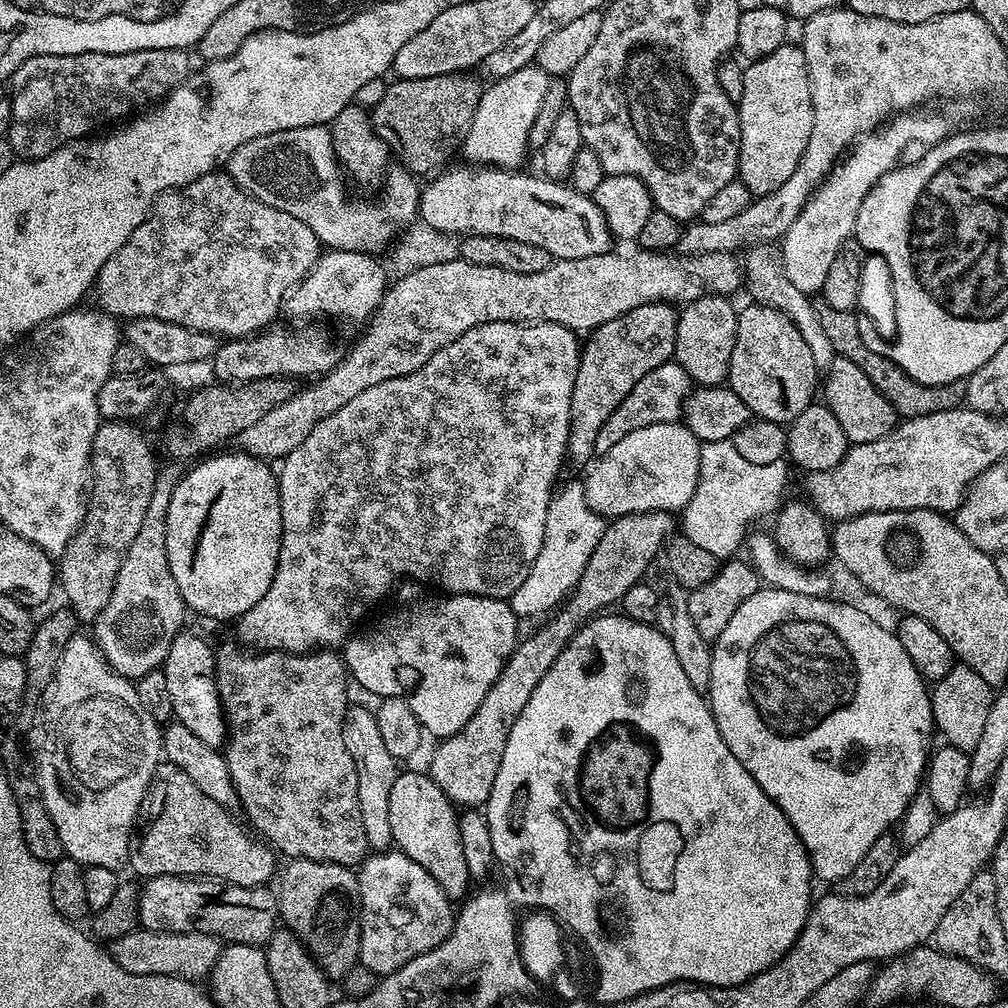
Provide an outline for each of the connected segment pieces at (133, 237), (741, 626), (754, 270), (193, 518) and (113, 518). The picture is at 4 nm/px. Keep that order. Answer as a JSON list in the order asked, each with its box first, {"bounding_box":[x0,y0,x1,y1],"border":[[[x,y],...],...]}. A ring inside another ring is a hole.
[{"bounding_box":[94,170,322,338],"border":[[[217,170],[207,172],[199,176],[194,182],[183,184],[181,188],[173,188],[170,192],[161,192],[160,197],[152,204],[152,210],[148,217],[130,234],[128,241],[102,266],[102,270],[96,275],[94,285],[94,296],[100,299],[99,307],[107,312],[109,316],[117,318],[131,318],[141,316],[142,318],[162,318],[166,322],[178,322],[190,330],[202,330],[209,332],[217,338],[243,338],[259,333],[269,327],[276,315],[281,315],[282,305],[289,292],[296,287],[300,281],[308,277],[316,260],[322,255],[322,245],[319,238],[294,214],[286,214],[286,210],[278,210],[274,206],[266,206],[258,198],[254,198],[246,190],[242,190],[232,181],[227,171]]]},{"bounding_box":[706,586,934,882],"border":[[[762,586],[738,610],[734,610],[734,618],[726,622],[726,630],[712,644],[710,658],[710,686],[706,699],[712,709],[714,718],[718,722],[718,730],[730,746],[730,754],[746,766],[746,770],[762,786],[762,790],[786,814],[790,826],[798,834],[802,846],[808,852],[808,860],[812,863],[815,879],[832,880],[838,882],[849,876],[866,858],[866,850],[878,842],[878,838],[885,835],[891,826],[899,825],[904,818],[904,812],[910,806],[916,793],[921,791],[922,781],[926,776],[926,769],[933,751],[932,736],[934,725],[932,722],[932,698],[929,685],[924,677],[918,674],[914,662],[910,662],[910,654],[902,650],[902,642],[896,637],[891,627],[883,628],[874,617],[852,604],[843,604],[837,598],[827,596],[807,596],[806,594],[790,594],[790,590],[778,590]]]},{"bounding_box":[742,243,833,366],"border":[[[775,243],[756,244],[747,249],[742,256],[742,276],[746,281],[746,292],[752,295],[751,299],[757,304],[765,304],[768,308],[774,308],[784,312],[794,326],[798,326],[798,332],[802,338],[806,338],[806,346],[814,354],[817,365],[826,366],[832,361],[833,351],[830,346],[830,338],[822,334],[822,321],[818,318],[813,297],[807,292],[797,290],[786,278],[786,266],[784,265],[783,251]]]},{"bounding_box":[166,450,282,621],"border":[[[233,450],[233,452],[217,451],[208,454],[199,462],[193,463],[187,473],[181,475],[180,481],[176,483],[174,494],[170,498],[170,510],[166,514],[166,558],[170,566],[170,574],[174,574],[174,582],[178,582],[178,590],[182,594],[185,605],[204,616],[213,616],[216,620],[235,621],[244,616],[246,610],[250,610],[270,590],[270,582],[274,582],[274,570],[278,566],[278,554],[280,553],[280,539],[282,538],[282,506],[280,505],[280,481],[277,473],[272,472],[265,461],[259,460],[257,456],[251,456],[248,452]]]},{"bounding_box":[58,422,158,622],"border":[[[104,422],[94,434],[88,510],[76,537],[58,558],[59,587],[64,587],[67,607],[80,622],[96,621],[110,602],[118,570],[142,527],[150,494],[154,494],[158,463],[147,438],[136,427],[132,422]]]}]

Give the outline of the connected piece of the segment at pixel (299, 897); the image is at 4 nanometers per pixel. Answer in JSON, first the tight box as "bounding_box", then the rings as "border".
{"bounding_box":[278,859,360,978],"border":[[[293,859],[288,869],[278,876],[278,916],[283,927],[290,929],[302,946],[318,962],[329,978],[342,978],[360,958],[360,882],[357,873],[343,864],[321,860]]]}

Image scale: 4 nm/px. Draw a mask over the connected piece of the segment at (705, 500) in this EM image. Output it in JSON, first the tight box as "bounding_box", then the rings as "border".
{"bounding_box":[682,440,790,562],"border":[[[731,440],[701,443],[700,480],[697,482],[695,499],[689,501],[682,512],[683,536],[690,538],[694,546],[714,554],[721,562],[735,557],[739,553],[736,551],[745,547],[752,519],[763,512],[775,513],[785,499],[788,468],[790,464],[787,459],[770,462],[766,466],[749,462],[738,454],[738,450],[734,450]]]}

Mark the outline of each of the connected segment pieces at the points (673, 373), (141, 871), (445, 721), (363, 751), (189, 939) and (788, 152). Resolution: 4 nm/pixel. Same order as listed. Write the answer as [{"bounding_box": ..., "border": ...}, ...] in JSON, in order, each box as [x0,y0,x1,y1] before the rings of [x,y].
[{"bounding_box":[597,362,694,453],"border":[[[669,362],[650,370],[650,374],[646,374],[642,378],[642,382],[638,382],[638,386],[634,386],[634,390],[630,390],[630,394],[626,394],[626,398],[622,398],[618,410],[614,410],[614,414],[610,414],[610,418],[606,418],[606,426],[602,426],[602,430],[598,433],[597,453],[608,452],[610,446],[622,442],[622,438],[626,438],[626,434],[631,434],[632,431],[644,426],[679,421],[684,410],[684,401],[688,399],[688,394],[693,391],[693,388],[694,382],[678,363]]]},{"bounding_box":[127,762,278,888],"border":[[[161,762],[140,803],[140,815],[128,844],[127,867],[133,868],[140,878],[186,876],[227,880],[229,884],[251,888],[267,885],[268,879],[278,872],[277,853],[263,839],[252,840],[253,833],[232,815],[214,798],[206,798],[182,770]]]},{"bounding_box":[344,582,518,737],"border":[[[412,582],[401,583],[395,589],[395,596],[396,609],[377,628],[357,631],[344,641],[344,666],[349,677],[355,683],[357,680],[366,691],[373,692],[376,698],[402,698],[406,706],[414,710],[414,718],[418,718],[421,728],[429,737],[453,736],[462,730],[462,726],[466,726],[466,722],[470,722],[470,718],[474,718],[474,710],[482,706],[482,698],[490,694],[490,686],[494,686],[494,682],[505,675],[504,667],[508,659],[513,659],[518,643],[518,617],[508,600],[489,596],[437,594]]]},{"bounding_box":[342,703,398,849],"border":[[[356,703],[349,706],[342,722],[342,742],[346,742],[346,750],[350,750],[350,758],[354,758],[354,766],[358,774],[358,810],[362,810],[362,827],[366,830],[366,842],[369,849],[391,849],[393,842],[390,830],[390,786],[394,786],[394,778],[398,775],[398,762],[382,743],[382,733],[378,730],[376,714],[371,707],[363,708],[362,705]]]},{"bounding_box":[110,927,222,982],"border":[[[137,927],[130,934],[122,934],[122,938],[111,941],[110,951],[112,957],[130,974],[143,976],[173,976],[182,978],[186,982],[200,982],[200,979],[211,977],[212,968],[219,960],[222,951],[222,942],[216,936],[202,934],[201,932],[155,932]]]},{"bounding_box":[738,42,812,197],"border":[[[786,42],[774,54],[751,61],[744,68],[742,98],[738,103],[740,113],[740,170],[738,179],[752,191],[753,197],[765,196],[782,182],[790,182],[790,174],[798,170],[798,162],[810,142],[812,133],[812,83],[808,80],[808,67],[803,47]]]}]

